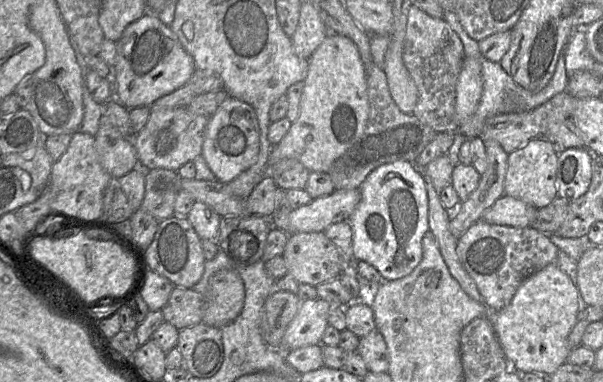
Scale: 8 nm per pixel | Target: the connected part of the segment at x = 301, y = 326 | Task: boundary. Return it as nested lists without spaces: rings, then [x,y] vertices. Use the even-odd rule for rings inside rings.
[[[316,298],[305,300],[286,328],[280,348],[272,348],[286,353],[288,351],[321,344],[323,333],[328,323],[328,315],[332,305]]]

